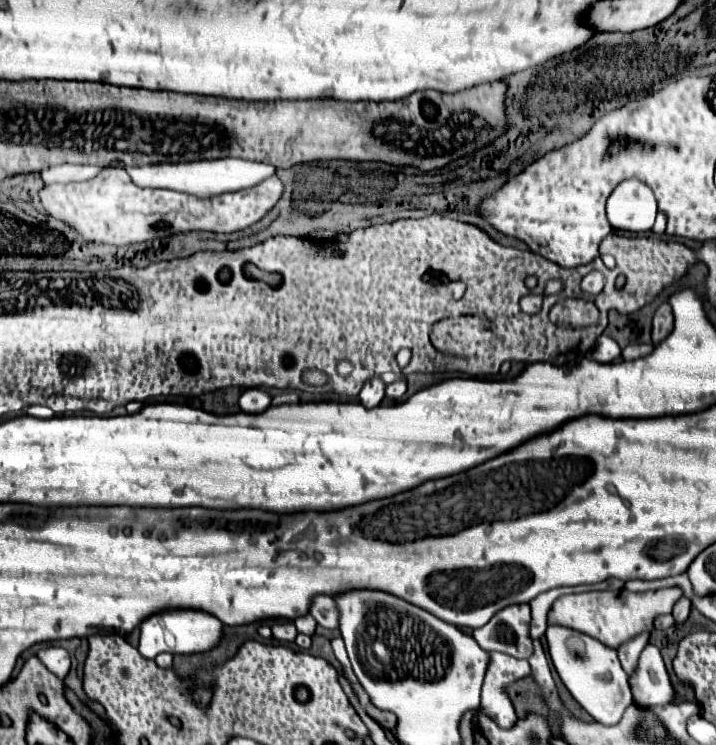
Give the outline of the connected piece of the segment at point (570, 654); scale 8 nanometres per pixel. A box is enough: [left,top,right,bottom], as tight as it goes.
[545,627,631,725]

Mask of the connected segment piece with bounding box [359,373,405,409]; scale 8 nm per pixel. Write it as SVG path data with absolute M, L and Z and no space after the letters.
M383 373L383 375L377 375L377 377L371 377L365 385L363 385L363 389L361 389L361 393L359 393L359 401L369 409L369 407L377 407L381 401L383 401L383 397L385 397L385 387L389 385L389 383L393 383L395 379L405 379L405 375L403 373Z

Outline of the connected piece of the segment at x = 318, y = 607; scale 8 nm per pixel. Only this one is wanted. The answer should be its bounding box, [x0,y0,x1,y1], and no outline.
[311,595,339,629]

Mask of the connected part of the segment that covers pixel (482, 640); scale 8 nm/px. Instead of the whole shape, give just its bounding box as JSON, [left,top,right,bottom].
[473,605,533,659]

